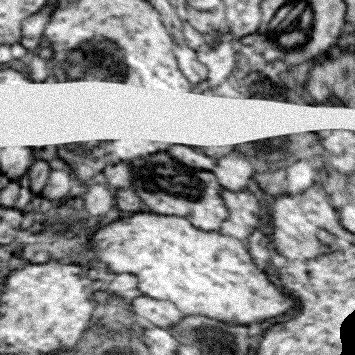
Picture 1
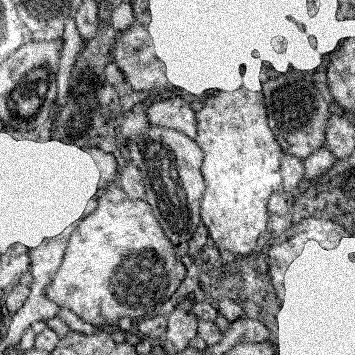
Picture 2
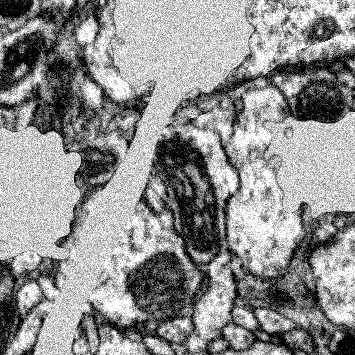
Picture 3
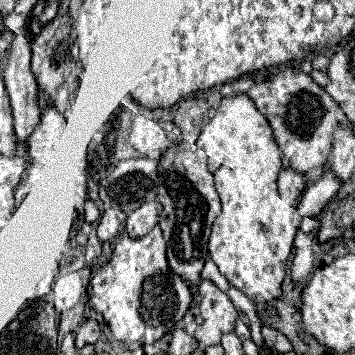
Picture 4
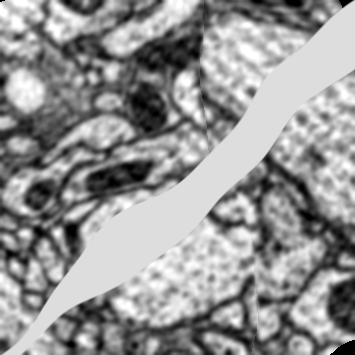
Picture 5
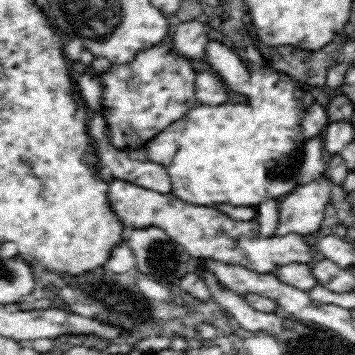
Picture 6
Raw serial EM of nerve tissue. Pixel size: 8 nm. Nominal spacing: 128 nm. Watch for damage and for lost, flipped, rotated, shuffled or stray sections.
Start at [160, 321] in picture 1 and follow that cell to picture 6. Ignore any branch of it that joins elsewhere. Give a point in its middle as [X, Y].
[210, 89]

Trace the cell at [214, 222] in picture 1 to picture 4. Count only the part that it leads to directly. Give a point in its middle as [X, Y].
[190, 200]

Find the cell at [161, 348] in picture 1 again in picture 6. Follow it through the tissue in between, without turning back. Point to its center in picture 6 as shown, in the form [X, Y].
[235, 75]

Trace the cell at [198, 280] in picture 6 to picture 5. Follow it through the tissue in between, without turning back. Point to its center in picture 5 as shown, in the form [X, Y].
[111, 101]

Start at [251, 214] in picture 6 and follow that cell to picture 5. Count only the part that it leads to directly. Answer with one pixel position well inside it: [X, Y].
[77, 213]

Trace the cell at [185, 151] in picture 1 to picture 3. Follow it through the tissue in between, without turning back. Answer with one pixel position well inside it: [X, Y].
[156, 195]

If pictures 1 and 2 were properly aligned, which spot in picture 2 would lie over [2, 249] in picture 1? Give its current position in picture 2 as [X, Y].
[263, 324]

